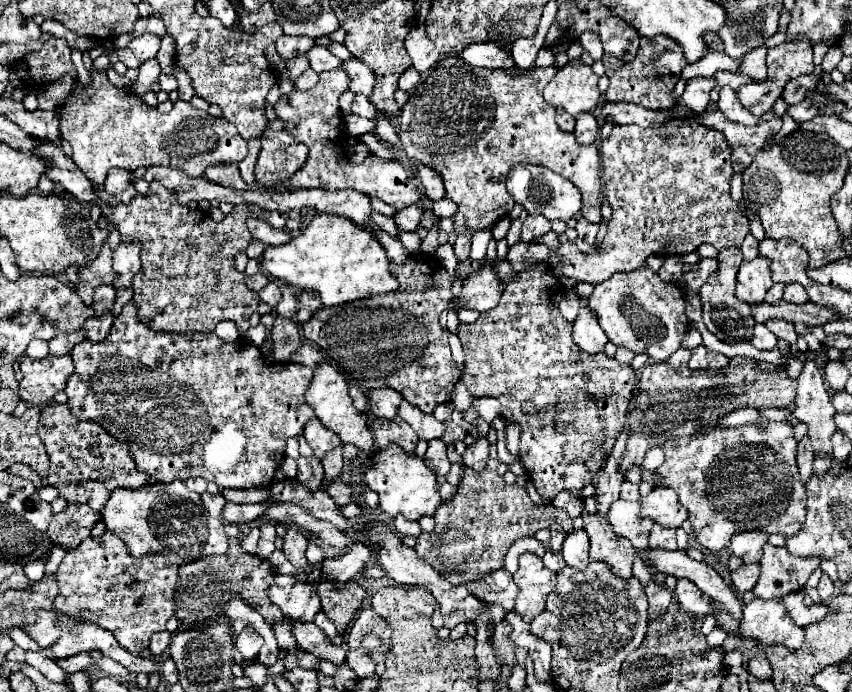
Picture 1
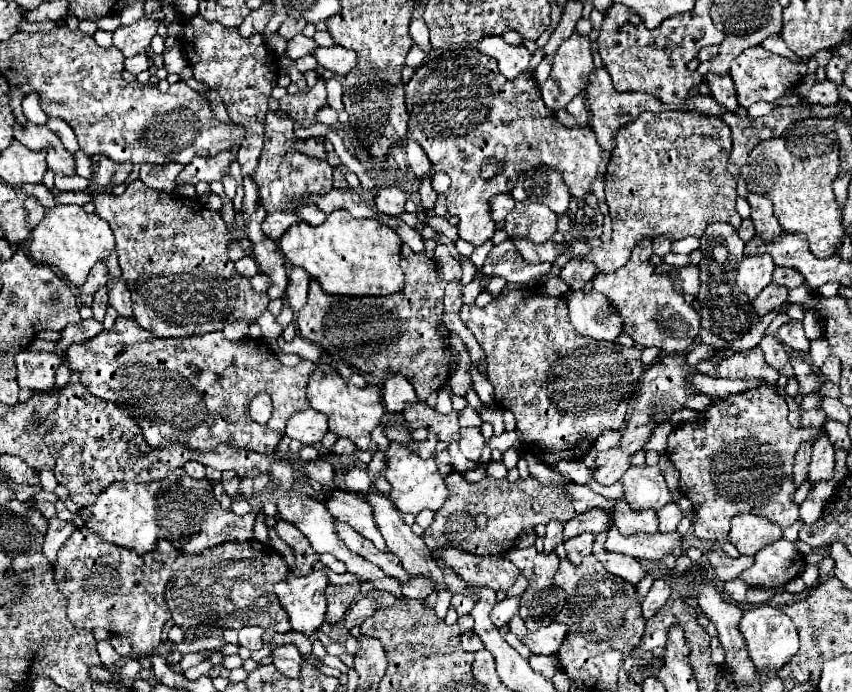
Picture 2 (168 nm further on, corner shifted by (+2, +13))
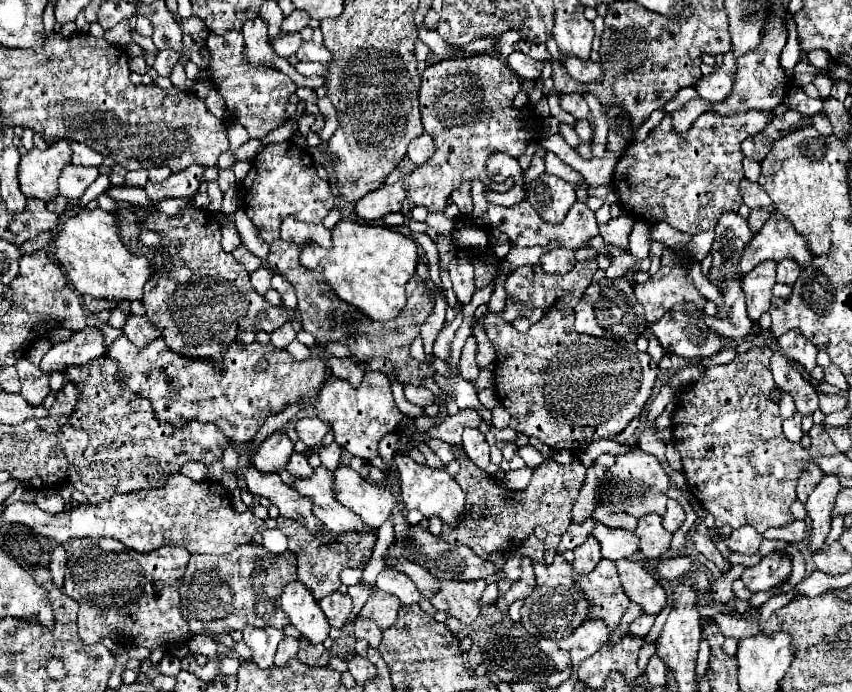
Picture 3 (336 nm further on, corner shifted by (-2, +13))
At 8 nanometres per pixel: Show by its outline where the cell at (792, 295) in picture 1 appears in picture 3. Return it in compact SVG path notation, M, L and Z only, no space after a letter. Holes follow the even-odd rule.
M784 259L778 263L778 269L776 269L776 281L778 283L786 283L786 285L792 285L800 275L800 267L792 261L792 259Z

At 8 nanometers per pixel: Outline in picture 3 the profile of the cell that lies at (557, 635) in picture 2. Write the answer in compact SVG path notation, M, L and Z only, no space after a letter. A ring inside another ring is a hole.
M588 619L564 639L564 649L572 655L572 661L576 665L580 659L594 655L608 641L608 637L610 633L602 619Z

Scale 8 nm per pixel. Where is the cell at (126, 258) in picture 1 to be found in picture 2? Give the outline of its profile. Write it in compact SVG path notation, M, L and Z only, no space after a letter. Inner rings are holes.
M124 279L112 287L108 287L108 303L118 311L118 315L132 319L132 307L130 307L130 291L126 291Z

